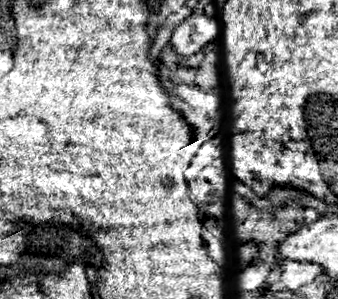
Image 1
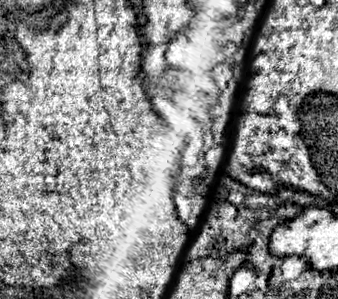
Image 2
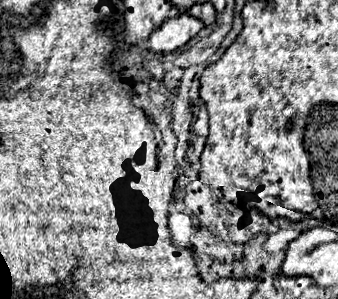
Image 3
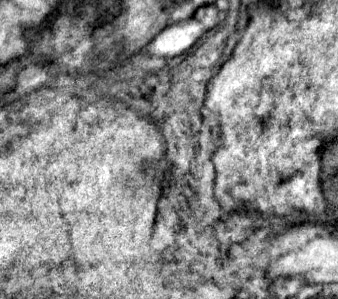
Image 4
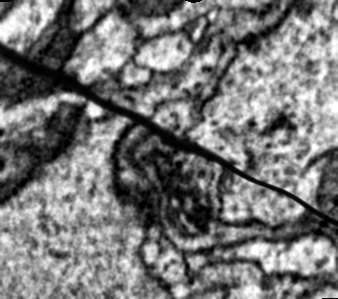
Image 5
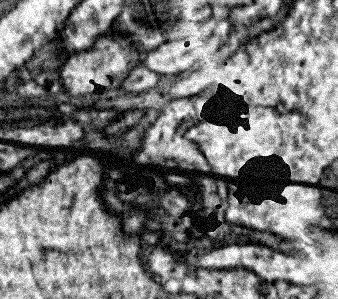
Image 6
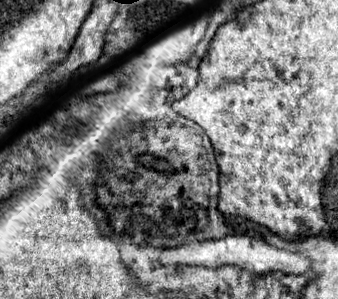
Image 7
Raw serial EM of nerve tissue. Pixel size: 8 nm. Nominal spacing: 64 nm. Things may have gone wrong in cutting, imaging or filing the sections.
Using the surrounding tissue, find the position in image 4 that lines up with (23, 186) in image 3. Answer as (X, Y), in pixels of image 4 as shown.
(11, 197)

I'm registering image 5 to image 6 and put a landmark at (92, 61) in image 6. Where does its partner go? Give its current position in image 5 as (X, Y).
(82, 56)

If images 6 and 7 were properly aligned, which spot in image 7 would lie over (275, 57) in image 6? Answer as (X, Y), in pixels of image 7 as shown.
(268, 29)

